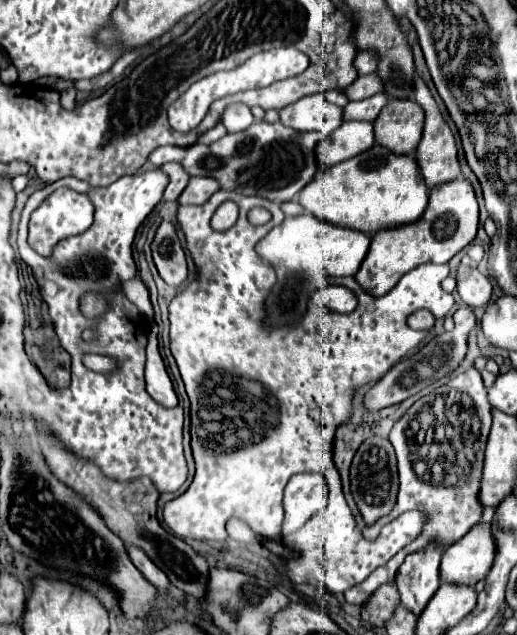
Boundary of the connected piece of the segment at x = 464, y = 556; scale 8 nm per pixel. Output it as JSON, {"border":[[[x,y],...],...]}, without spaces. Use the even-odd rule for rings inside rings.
{"border":[[[478,523],[464,535],[464,539],[444,551],[440,579],[446,583],[476,585],[488,575],[494,559],[496,541],[492,539],[492,525]]]}

